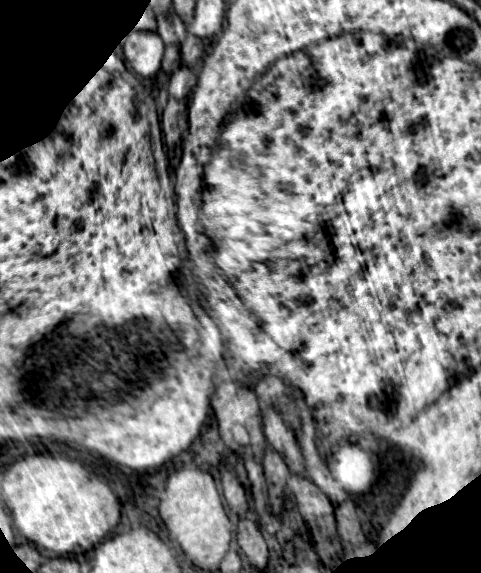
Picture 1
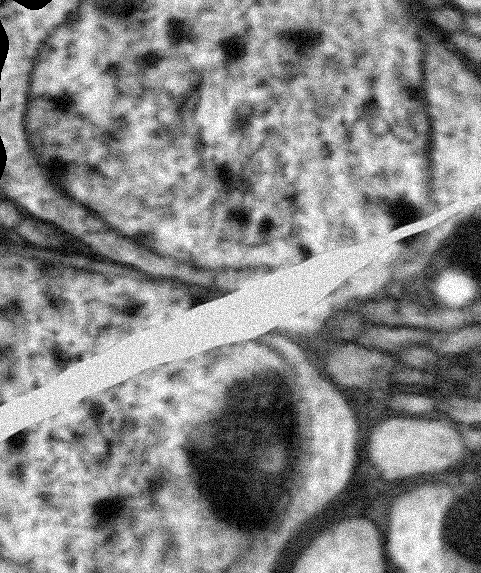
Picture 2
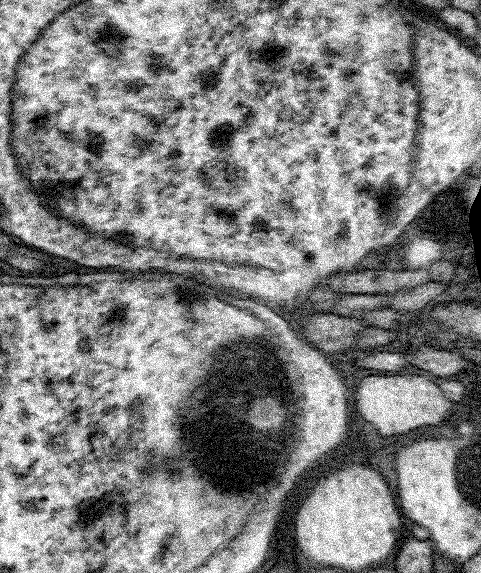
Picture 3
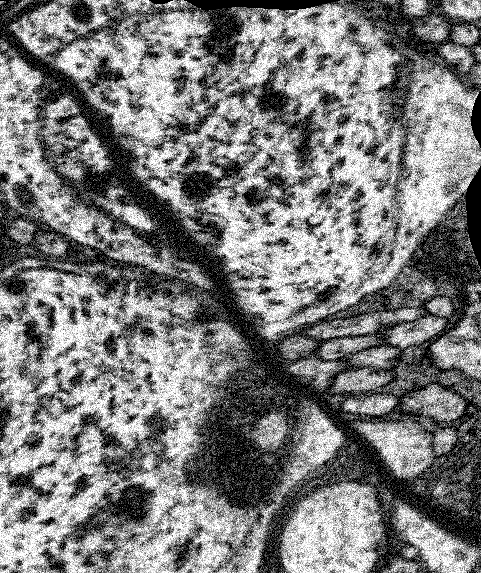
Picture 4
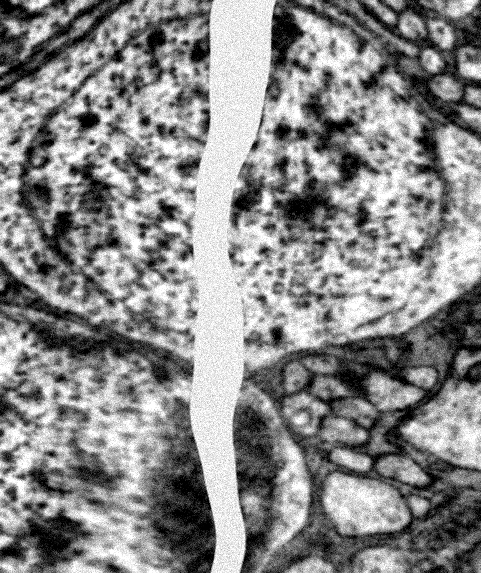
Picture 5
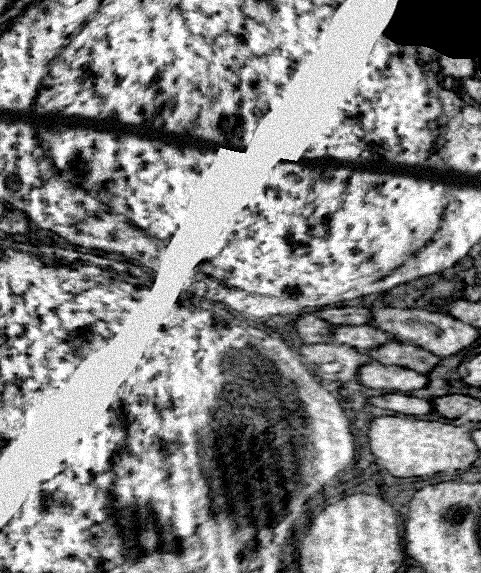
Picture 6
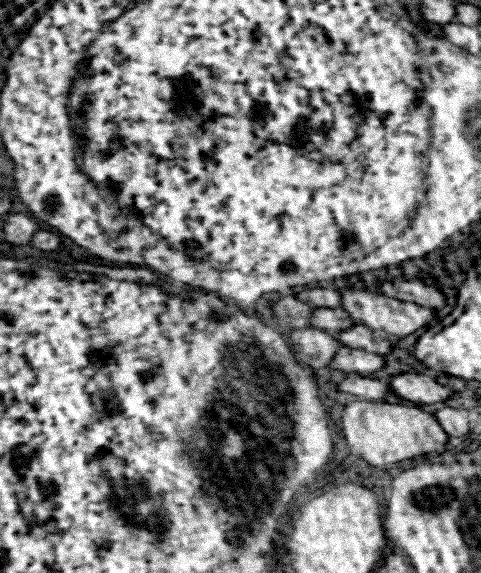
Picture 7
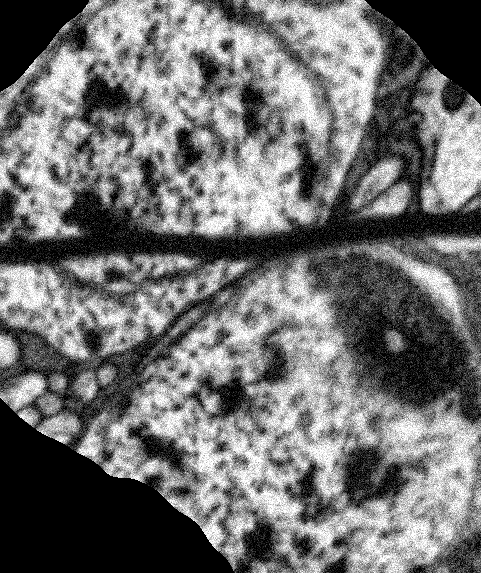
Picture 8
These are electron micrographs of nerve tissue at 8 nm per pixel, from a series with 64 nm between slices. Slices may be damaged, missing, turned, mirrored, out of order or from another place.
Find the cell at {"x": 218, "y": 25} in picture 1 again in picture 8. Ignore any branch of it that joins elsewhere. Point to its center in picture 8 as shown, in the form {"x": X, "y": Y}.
{"x": 15, "y": 393}

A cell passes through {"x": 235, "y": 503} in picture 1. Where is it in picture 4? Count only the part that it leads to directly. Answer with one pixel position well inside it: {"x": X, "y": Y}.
{"x": 377, "y": 404}

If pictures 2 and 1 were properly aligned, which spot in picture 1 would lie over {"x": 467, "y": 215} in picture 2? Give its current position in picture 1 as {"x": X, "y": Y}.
{"x": 422, "y": 453}

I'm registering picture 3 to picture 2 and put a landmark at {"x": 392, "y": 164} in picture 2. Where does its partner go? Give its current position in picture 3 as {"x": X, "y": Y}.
{"x": 379, "y": 151}

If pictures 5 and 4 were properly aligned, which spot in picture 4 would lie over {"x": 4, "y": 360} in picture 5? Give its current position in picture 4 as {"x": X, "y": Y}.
{"x": 78, "y": 314}

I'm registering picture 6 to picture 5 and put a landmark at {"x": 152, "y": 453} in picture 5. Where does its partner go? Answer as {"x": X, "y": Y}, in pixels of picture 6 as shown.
{"x": 202, "y": 404}

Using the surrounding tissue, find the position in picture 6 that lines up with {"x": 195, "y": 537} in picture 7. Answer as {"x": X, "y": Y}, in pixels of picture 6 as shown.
{"x": 205, "y": 561}

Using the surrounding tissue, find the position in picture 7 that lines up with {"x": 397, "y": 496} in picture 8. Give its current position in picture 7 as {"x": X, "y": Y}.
{"x": 134, "y": 531}

